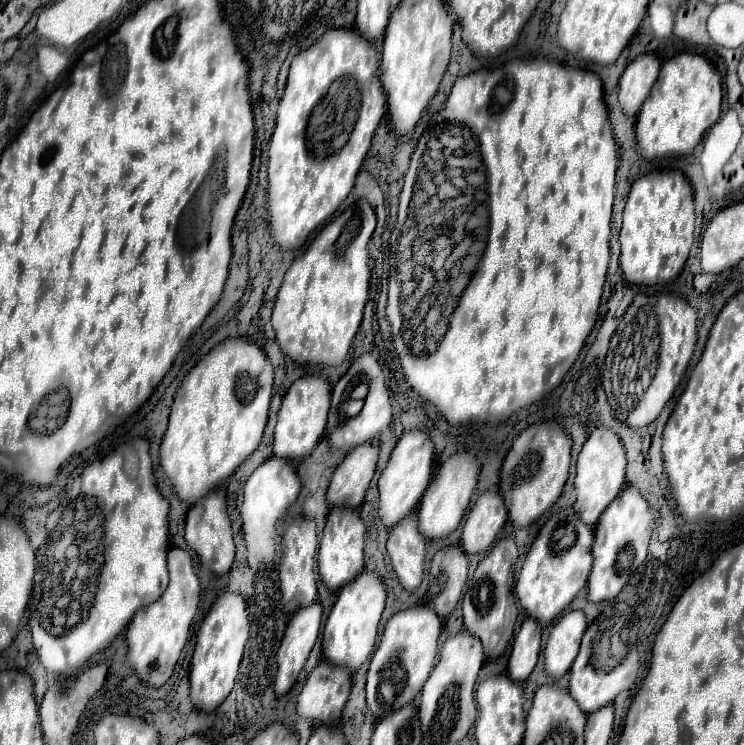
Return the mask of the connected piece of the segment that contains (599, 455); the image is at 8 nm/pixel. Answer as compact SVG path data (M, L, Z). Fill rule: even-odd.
M597 428L589 434L589 438L583 444L583 450L577 458L577 474L575 474L575 490L577 490L575 510L579 512L579 516L585 524L595 526L601 512L623 490L623 486L625 486L625 464L627 464L625 448L613 430Z

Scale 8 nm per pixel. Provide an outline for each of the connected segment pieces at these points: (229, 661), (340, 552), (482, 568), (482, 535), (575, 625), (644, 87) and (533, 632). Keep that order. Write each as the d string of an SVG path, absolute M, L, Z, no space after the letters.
M223 592L211 606L209 614L205 616L197 632L197 644L189 674L191 702L195 704L195 708L211 712L229 696L237 678L247 638L249 638L249 614L245 598L237 592Z
M335 506L327 516L327 524L317 554L319 574L321 580L327 584L327 588L339 590L341 586L345 586L345 582L351 582L359 572L363 572L363 544L365 544L365 524L359 512L353 508Z
M501 538L489 550L489 554L479 562L473 578L467 580L467 584L465 584L465 594L463 594L463 604L461 604L465 630L481 640L487 658L497 658L507 646L505 610L509 606L509 596L513 590L513 564L515 562L517 562L515 540L513 538Z
M497 490L483 492L471 508L463 526L461 546L465 554L485 552L497 538L499 530L507 522L507 508L503 496Z
M579 610L567 612L551 628L545 646L545 672L551 678L561 678L571 668L579 652L579 644L585 628L587 628L587 618Z
M641 54L625 68L619 80L619 104L627 116L635 116L639 112L657 80L659 66L661 62L657 56Z
M527 618L517 632L509 656L509 678L515 682L525 682L533 672L541 648L541 626L537 620Z

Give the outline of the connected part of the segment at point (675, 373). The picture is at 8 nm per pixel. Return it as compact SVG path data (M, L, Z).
M677 294L657 296L657 304L653 304L653 316L657 316L657 324L661 324L661 364L657 364L657 372L653 372L653 384L645 388L645 394L637 400L633 412L625 416L625 424L631 428L643 428L661 414L663 406L679 386L697 342L697 308L691 306L687 298Z

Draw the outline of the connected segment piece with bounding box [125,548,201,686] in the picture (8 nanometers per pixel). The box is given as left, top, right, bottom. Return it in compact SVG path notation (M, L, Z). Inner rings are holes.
M171 548L167 554L169 564L169 586L163 592L161 600L151 604L149 608L141 608L137 616L129 622L127 628L127 664L141 676L143 682L149 682L153 686L163 686L181 656L181 650L189 636L189 626L193 622L193 616L199 606L199 578L193 570L191 556L181 548Z

